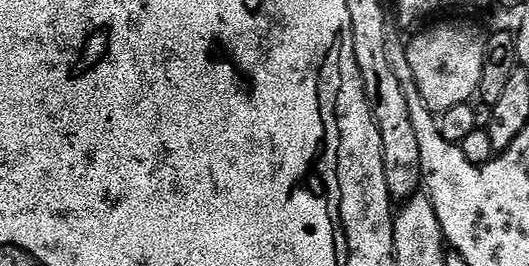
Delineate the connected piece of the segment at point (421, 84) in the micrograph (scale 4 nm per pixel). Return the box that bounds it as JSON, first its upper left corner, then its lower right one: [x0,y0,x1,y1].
[406,27,486,113]

